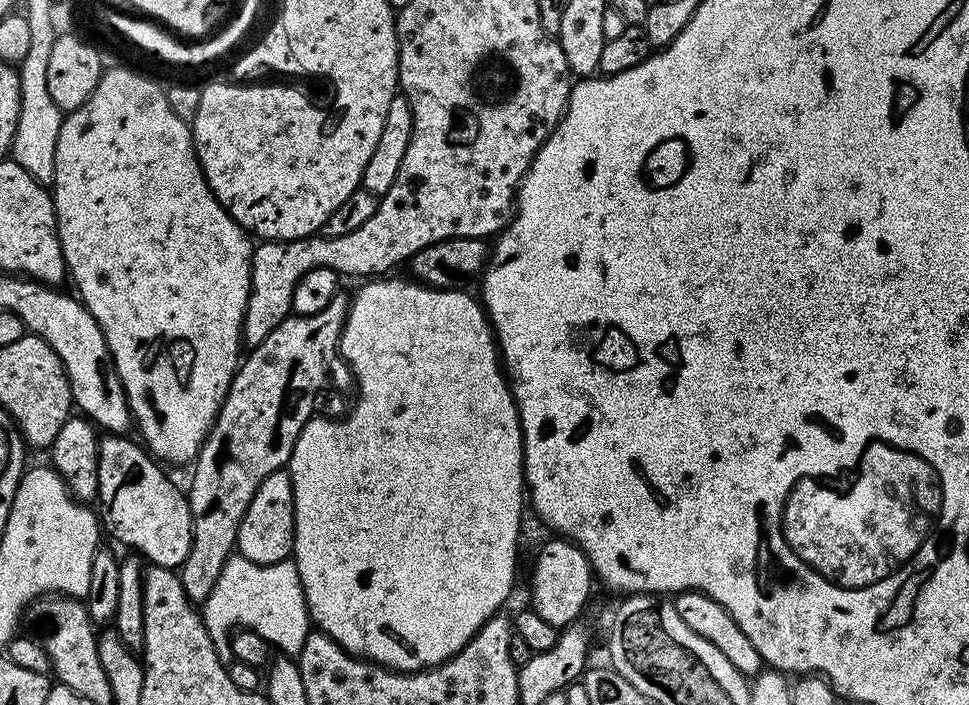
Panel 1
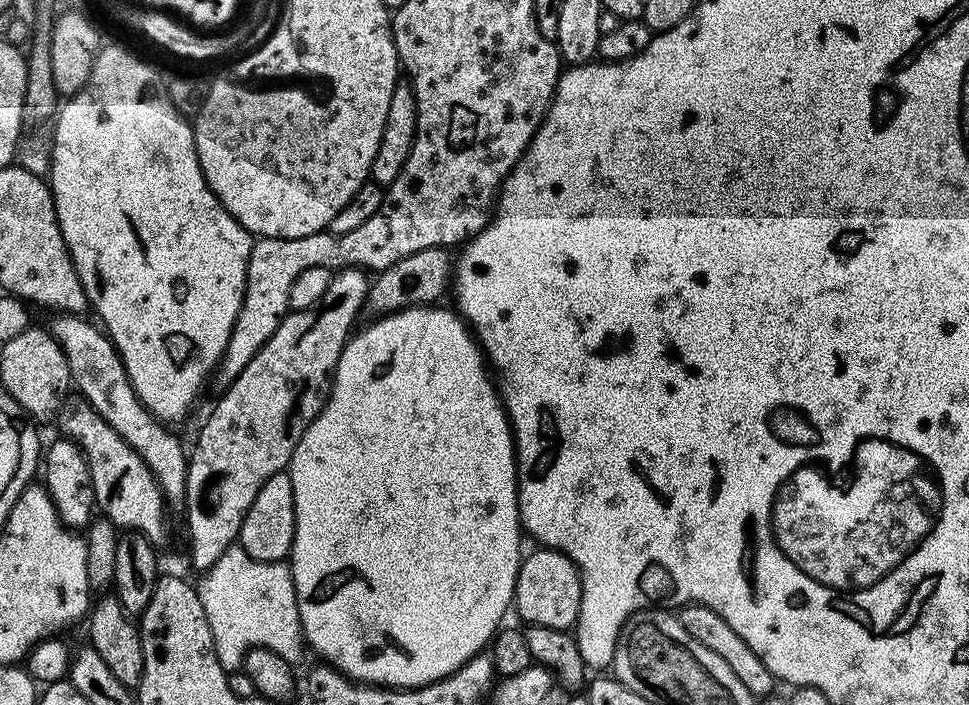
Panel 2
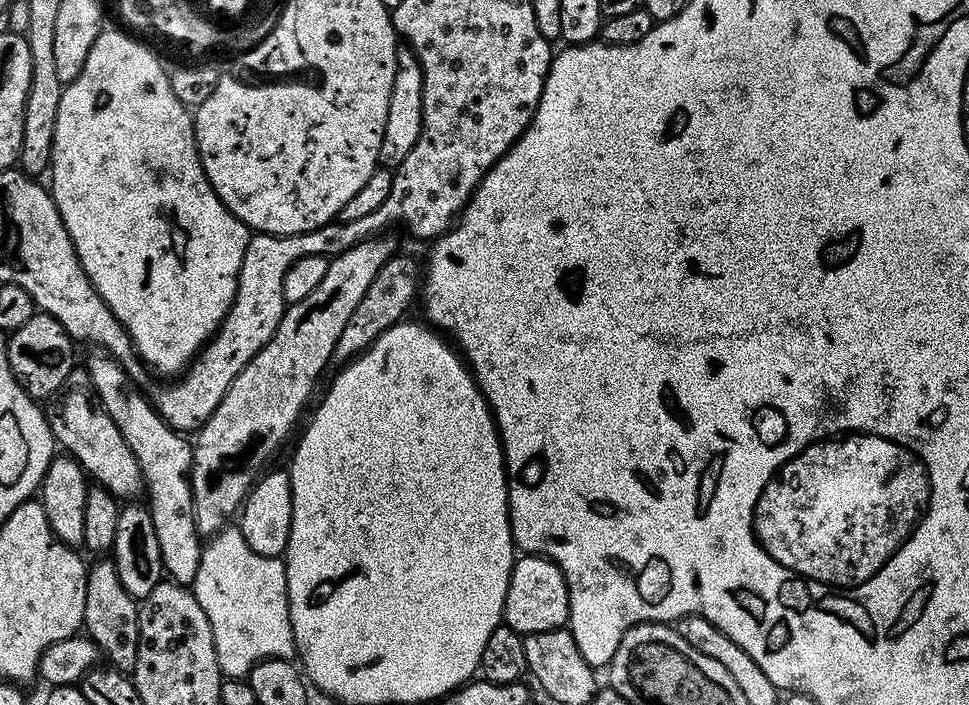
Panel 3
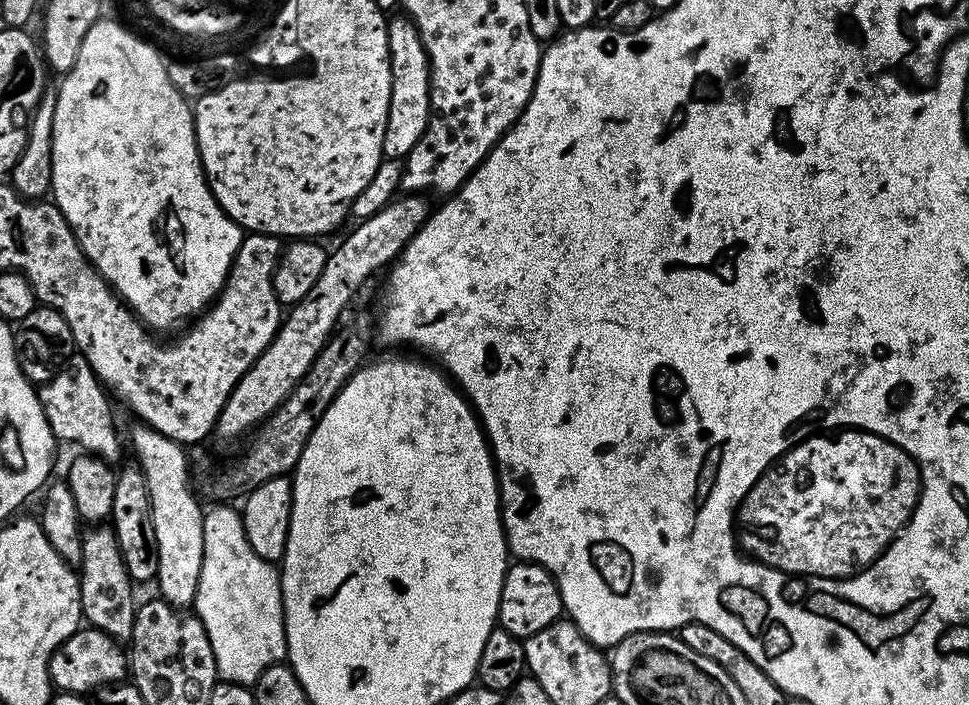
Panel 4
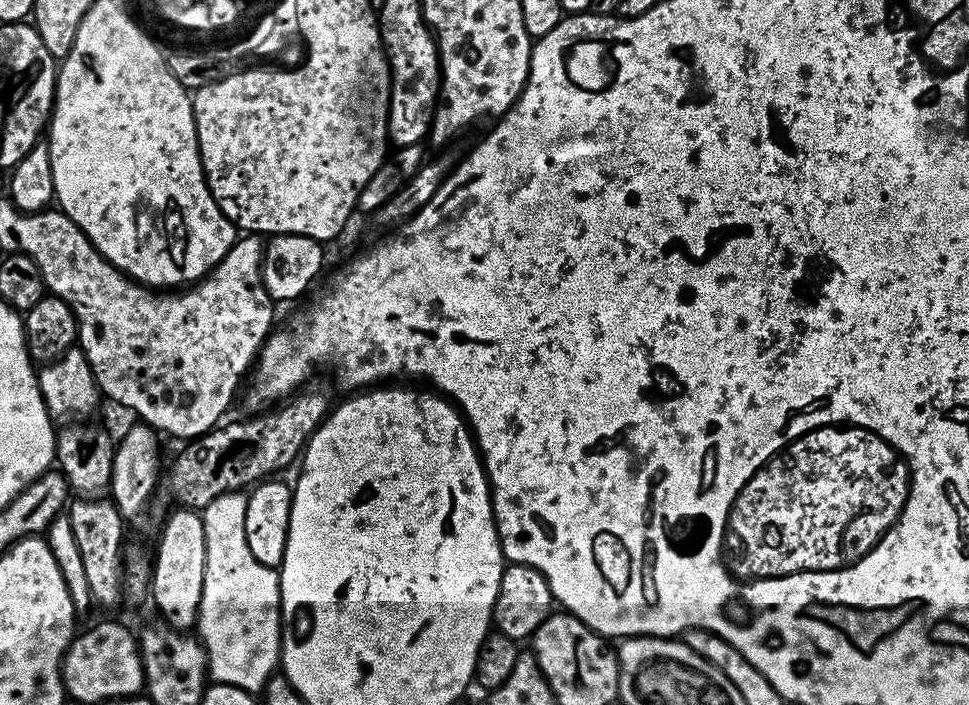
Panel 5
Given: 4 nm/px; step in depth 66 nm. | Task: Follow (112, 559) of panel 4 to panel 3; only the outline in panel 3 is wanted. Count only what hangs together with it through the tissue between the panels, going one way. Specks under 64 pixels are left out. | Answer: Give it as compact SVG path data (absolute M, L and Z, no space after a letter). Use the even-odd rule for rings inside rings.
M100 558L96 565L87 569L86 606L84 607L83 631L94 641L101 653L108 655L113 669L132 670L136 667L136 651L140 641L140 609L138 602L126 594L126 586L118 579L118 570L111 559Z

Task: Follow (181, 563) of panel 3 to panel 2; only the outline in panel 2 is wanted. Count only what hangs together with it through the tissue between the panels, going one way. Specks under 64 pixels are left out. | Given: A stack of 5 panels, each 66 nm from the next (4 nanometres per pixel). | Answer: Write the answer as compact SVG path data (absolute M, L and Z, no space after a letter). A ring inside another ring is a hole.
M60 314L55 318L57 320L50 324L50 331L66 354L68 369L72 372L71 383L80 387L77 388L79 395L88 400L96 413L140 455L142 462L150 466L165 501L169 505L183 505L189 458L186 448L180 445L172 430L148 413L126 374L116 347L95 323L92 325L80 314Z

